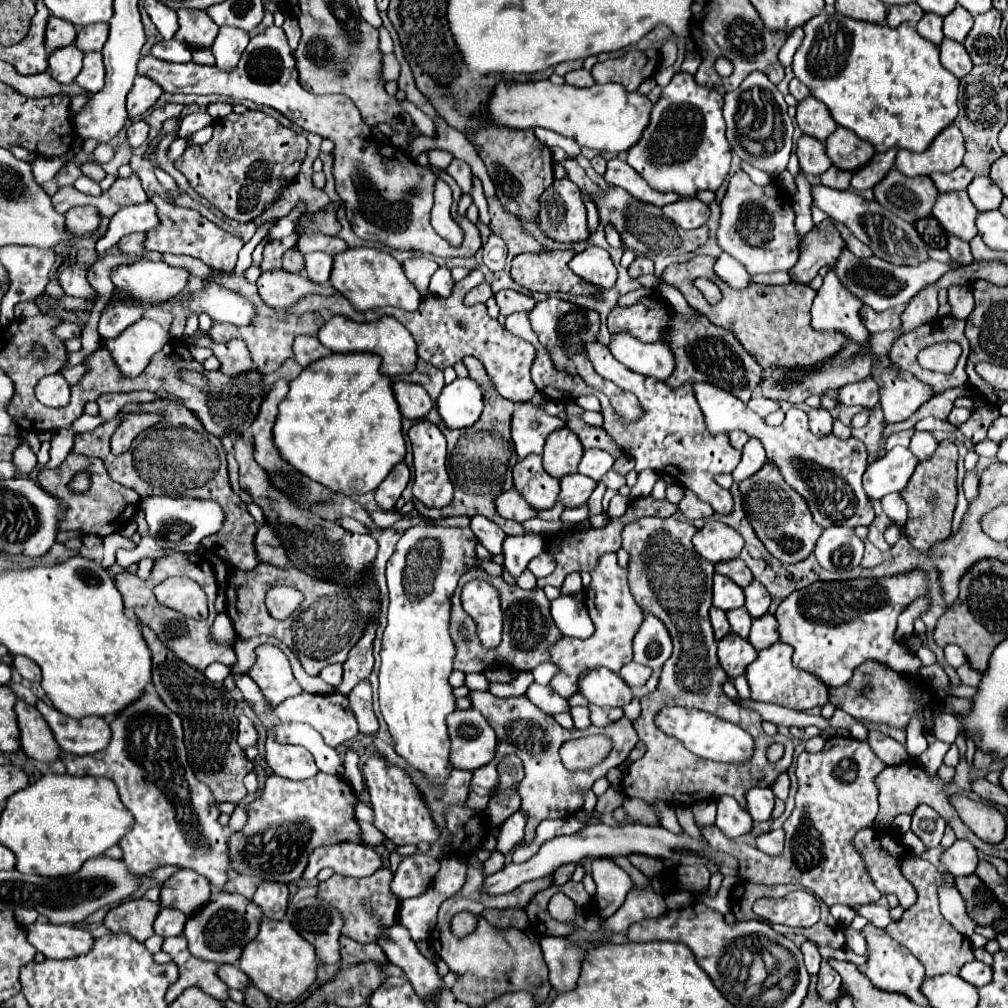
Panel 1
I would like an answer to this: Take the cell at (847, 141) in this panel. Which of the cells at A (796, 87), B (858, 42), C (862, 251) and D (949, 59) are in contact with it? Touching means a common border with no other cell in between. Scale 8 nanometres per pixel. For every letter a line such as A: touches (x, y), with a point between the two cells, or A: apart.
A: apart
B: touches (858, 136)
C: apart
D: apart

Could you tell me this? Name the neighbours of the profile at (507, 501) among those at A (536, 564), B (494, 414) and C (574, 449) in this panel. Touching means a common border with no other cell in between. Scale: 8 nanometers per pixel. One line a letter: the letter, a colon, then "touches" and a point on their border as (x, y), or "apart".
A: apart
B: touches (499, 514)
C: apart

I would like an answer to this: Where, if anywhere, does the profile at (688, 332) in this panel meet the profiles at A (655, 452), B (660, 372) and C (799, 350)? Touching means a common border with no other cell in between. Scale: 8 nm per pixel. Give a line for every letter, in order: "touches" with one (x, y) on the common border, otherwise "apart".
A: touches (677, 386)
B: touches (652, 342)
C: touches (735, 336)

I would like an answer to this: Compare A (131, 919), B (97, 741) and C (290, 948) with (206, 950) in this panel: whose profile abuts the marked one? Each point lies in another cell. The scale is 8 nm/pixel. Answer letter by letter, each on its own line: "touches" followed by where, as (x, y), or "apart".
A: apart
B: apart
C: touches (250, 940)

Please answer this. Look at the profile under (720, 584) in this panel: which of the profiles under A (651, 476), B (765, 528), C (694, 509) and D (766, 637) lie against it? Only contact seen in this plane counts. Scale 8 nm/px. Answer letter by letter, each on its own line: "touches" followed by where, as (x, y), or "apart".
A: apart
B: apart
C: apart
D: apart

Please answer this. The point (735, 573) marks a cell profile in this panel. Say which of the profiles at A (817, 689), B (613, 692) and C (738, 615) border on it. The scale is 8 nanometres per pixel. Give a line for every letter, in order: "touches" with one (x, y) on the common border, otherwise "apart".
A: apart
B: apart
C: apart

